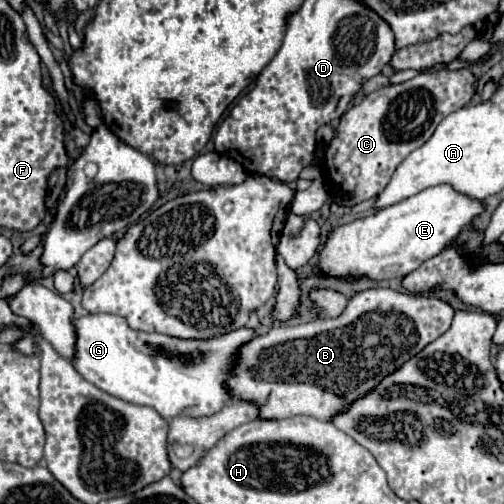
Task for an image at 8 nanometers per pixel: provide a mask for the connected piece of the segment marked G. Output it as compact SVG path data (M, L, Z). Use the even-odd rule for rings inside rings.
M86 314L74 318L78 332L74 368L100 390L130 404L150 406L162 418L212 416L234 400L226 380L238 364L238 352L254 336L254 328L238 328L208 340L174 338L156 332L132 330L122 316Z

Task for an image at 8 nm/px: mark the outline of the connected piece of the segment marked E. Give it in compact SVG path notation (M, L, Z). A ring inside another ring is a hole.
M450 184L426 188L372 216L334 228L320 252L318 268L328 276L366 276L372 280L404 278L422 262L446 250L450 242L456 240L458 234L484 210L486 204L482 200L460 194Z

